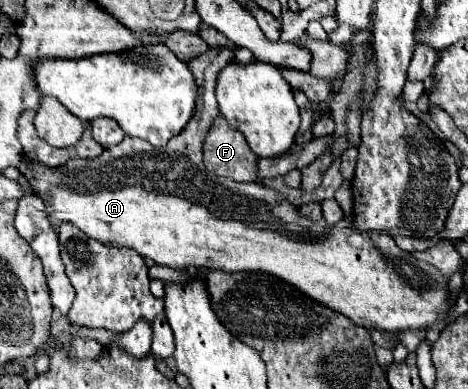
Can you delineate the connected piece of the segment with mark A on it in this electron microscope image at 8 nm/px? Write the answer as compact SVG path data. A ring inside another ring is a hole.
M208 49L188 63L198 87L196 111L188 125L174 135L166 147L154 149L148 141L126 135L122 143L104 149L98 159L72 159L58 169L48 169L24 159L18 169L28 177L32 191L42 199L48 199L48 207L52 209L50 217L70 221L90 237L114 243L116 247L130 247L142 257L172 269L194 267L222 269L228 273L262 271L274 275L368 331L404 333L414 327L430 327L438 317L448 313L452 305L448 303L448 281L444 275L436 267L418 261L412 253L402 251L388 233L358 231L352 225L352 217L344 217L328 227L324 219L312 221L304 217L284 195L262 183L236 183L206 171L200 157L202 139L218 115L214 97L218 73L232 61L232 57L234 53L230 49Z

